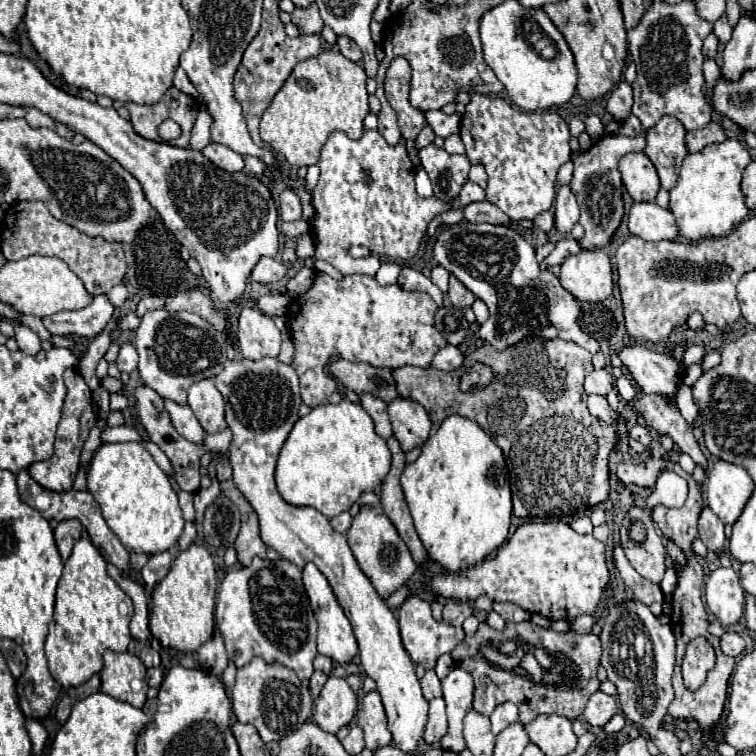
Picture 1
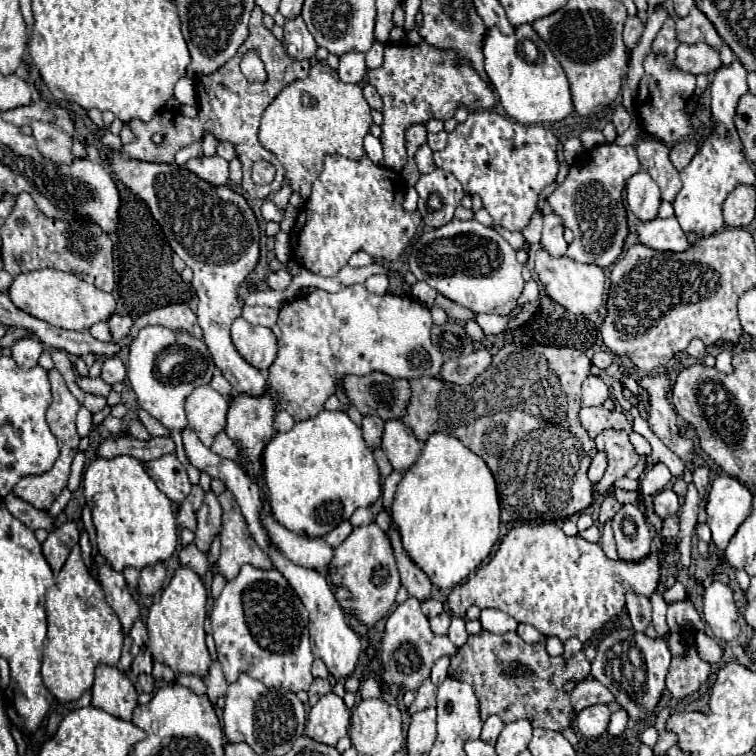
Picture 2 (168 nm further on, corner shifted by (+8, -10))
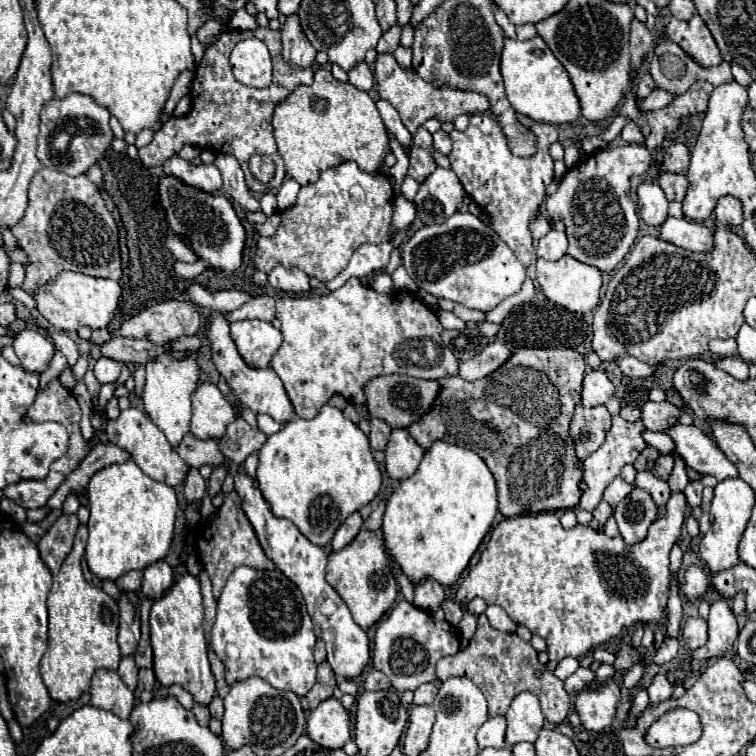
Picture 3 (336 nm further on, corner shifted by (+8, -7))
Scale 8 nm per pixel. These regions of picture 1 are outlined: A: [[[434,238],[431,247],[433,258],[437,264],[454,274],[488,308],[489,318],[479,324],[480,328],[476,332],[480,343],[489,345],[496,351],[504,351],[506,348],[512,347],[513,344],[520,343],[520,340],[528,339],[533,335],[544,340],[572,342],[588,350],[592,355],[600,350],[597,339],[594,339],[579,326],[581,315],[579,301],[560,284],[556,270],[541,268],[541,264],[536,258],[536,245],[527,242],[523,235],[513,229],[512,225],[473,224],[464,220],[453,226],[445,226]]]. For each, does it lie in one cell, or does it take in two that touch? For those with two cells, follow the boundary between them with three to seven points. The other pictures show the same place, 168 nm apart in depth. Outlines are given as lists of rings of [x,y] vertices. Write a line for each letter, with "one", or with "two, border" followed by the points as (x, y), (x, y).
A: one

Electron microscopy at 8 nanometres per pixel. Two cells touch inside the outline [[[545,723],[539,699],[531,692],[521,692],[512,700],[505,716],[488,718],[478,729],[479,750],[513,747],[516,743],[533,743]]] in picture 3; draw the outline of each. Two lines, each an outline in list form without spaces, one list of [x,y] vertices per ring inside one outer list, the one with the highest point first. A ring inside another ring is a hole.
[[[521,692],[512,700],[505,715],[507,728],[505,746],[513,747],[516,743],[533,743],[545,723],[539,699],[531,692]]]
[[[496,716],[488,718],[482,727],[478,729],[476,741],[479,750],[492,748],[505,748],[505,732],[507,721],[505,716]]]

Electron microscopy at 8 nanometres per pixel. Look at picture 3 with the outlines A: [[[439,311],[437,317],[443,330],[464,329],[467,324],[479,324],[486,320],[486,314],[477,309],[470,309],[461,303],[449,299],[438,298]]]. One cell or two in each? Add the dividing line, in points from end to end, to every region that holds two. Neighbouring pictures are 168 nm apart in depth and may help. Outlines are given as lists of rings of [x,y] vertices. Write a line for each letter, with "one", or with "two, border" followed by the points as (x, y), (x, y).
A: two, border (439, 309), (449, 310), (466, 324)

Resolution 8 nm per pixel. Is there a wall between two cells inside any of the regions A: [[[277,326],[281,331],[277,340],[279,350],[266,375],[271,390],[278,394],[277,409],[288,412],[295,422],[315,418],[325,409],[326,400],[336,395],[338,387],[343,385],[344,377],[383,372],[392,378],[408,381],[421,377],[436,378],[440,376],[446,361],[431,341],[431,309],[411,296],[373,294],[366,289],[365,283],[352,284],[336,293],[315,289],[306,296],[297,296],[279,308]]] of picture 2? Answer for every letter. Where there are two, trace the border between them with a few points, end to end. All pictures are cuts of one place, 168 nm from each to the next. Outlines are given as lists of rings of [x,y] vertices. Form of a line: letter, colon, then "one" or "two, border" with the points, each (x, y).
A: one

